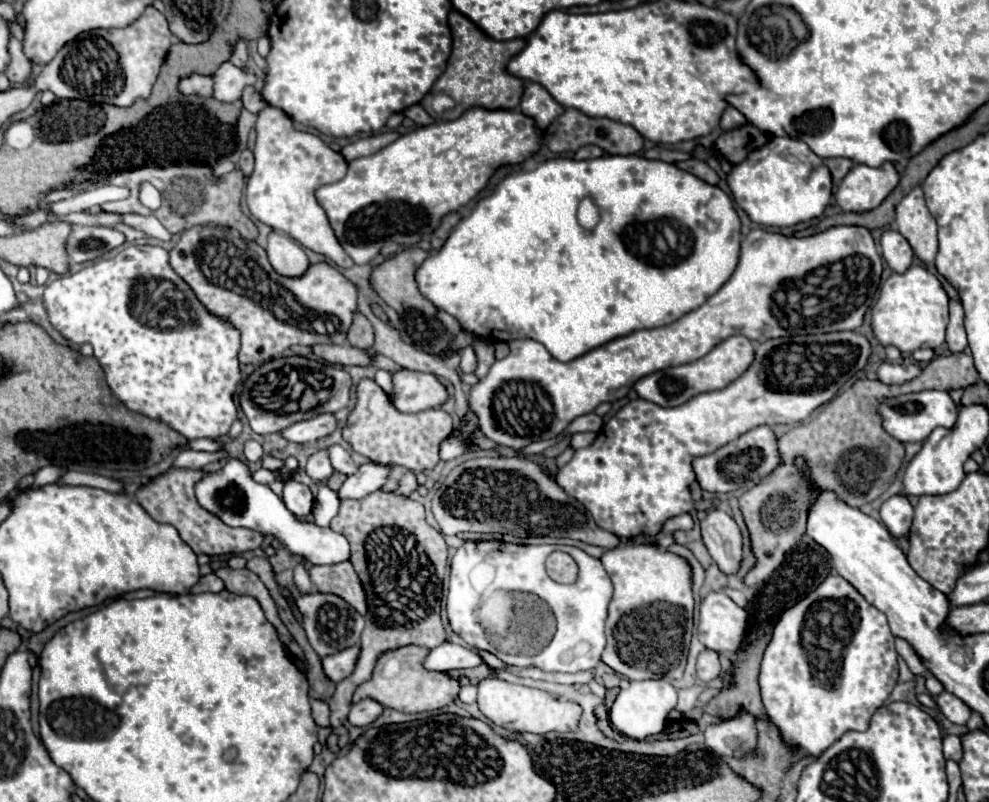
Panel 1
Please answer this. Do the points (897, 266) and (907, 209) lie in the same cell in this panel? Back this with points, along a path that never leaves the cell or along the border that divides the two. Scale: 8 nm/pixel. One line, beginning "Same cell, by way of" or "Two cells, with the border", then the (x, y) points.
Two cells, with the border (893, 227), (898, 229), (898, 232), (908, 240), (916, 260)

